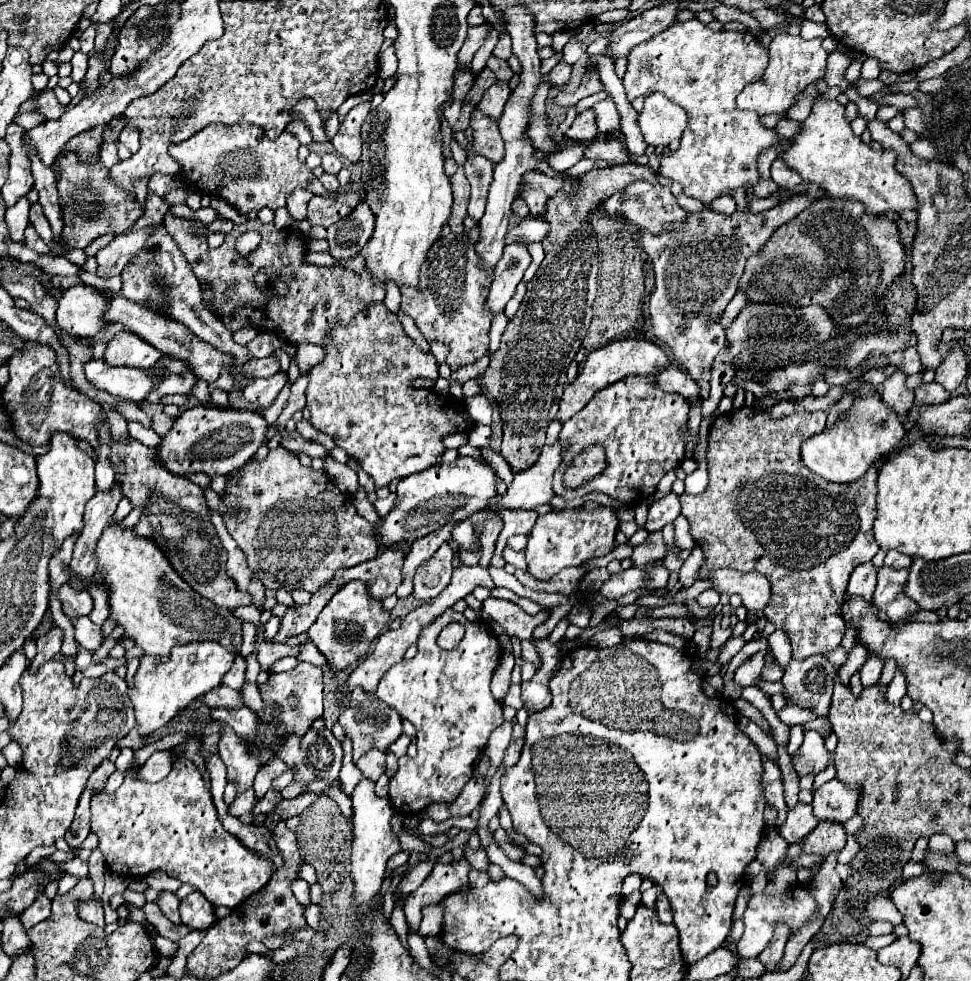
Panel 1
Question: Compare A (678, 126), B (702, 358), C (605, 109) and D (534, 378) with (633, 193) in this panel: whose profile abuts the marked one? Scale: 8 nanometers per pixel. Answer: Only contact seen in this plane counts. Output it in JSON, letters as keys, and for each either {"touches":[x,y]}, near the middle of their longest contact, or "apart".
{"A":"apart","B":{"touches":[659,234]},"C":"apart","D":{"touches":[628,185]}}

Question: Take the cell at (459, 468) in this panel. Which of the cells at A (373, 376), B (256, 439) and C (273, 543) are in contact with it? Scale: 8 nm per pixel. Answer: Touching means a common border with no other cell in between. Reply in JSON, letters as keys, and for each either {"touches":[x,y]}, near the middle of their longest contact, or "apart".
{"A":{"touches":[421,472]},"B":"apart","C":{"touches":[375,538]}}

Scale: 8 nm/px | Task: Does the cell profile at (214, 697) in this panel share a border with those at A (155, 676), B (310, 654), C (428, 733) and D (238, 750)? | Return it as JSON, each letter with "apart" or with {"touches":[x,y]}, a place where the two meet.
{"A":{"touches":[209,690]},"B":"apart","C":"apart","D":"apart"}

